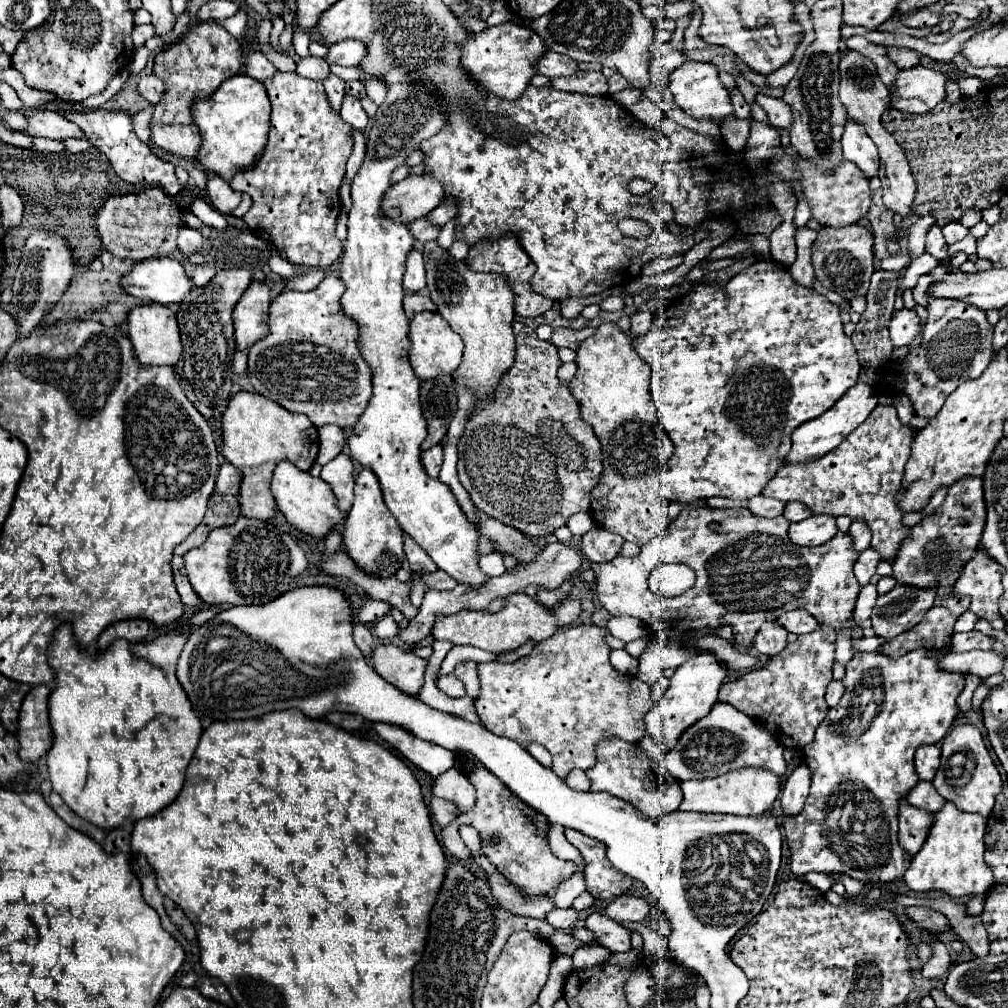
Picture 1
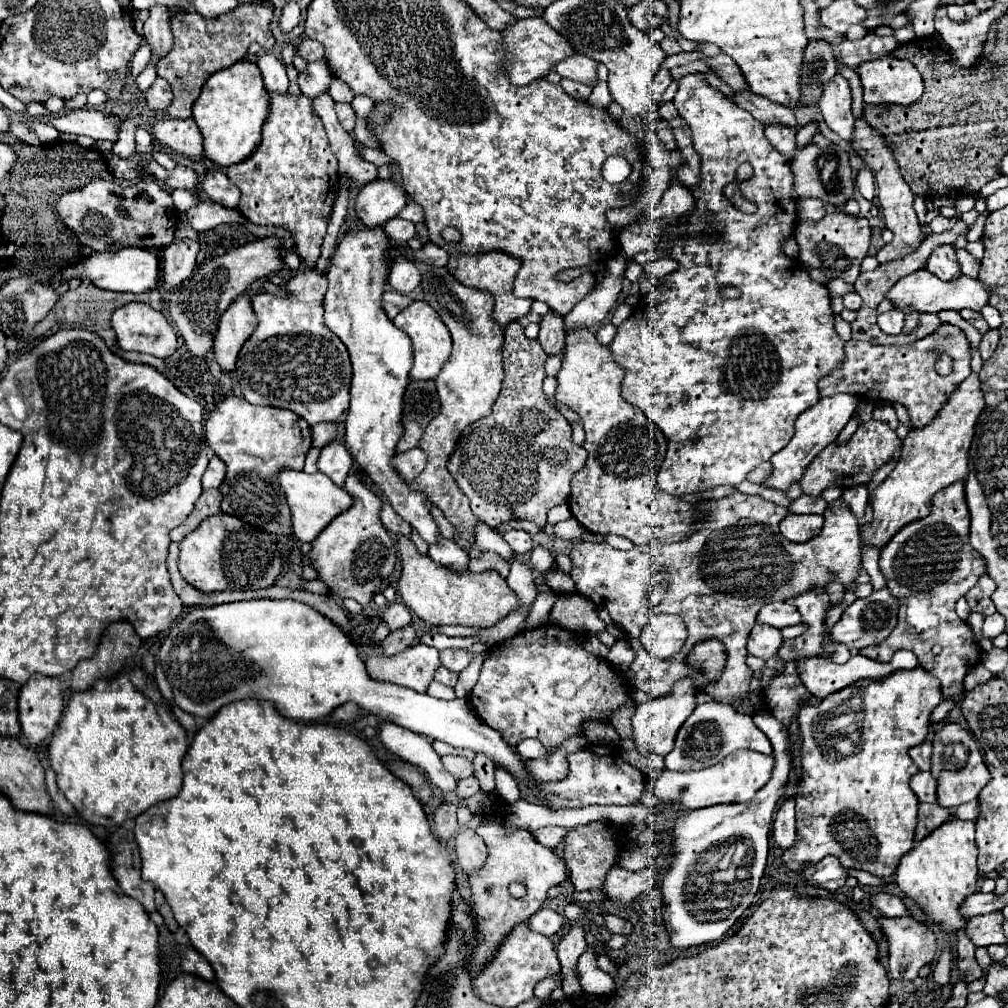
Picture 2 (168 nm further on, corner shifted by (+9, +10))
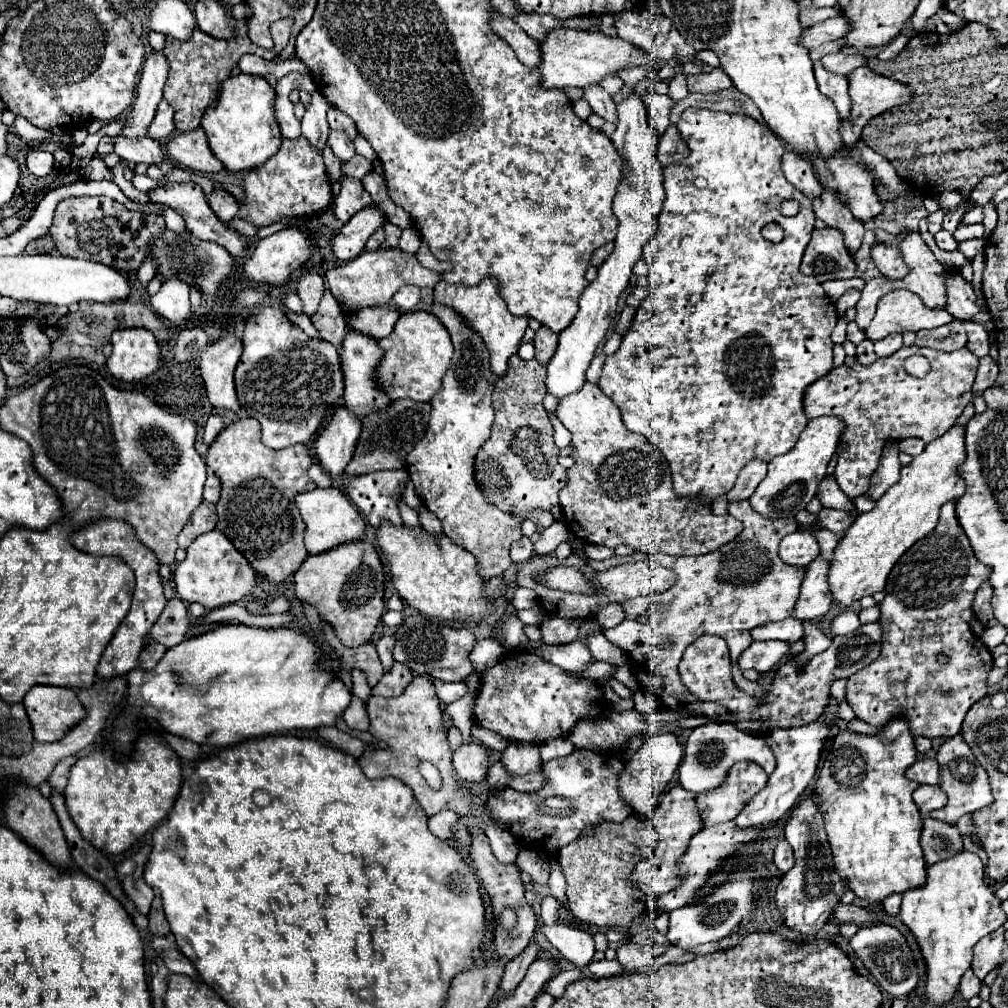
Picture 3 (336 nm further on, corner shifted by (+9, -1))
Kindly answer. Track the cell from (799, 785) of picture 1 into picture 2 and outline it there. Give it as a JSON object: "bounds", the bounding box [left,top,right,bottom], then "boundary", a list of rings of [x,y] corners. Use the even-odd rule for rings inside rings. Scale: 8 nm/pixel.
{"bounds":[772,797,796,847],"boundary":[[[788,797],[780,803],[776,811],[776,819],[772,825],[772,839],[778,847],[790,847],[796,835],[796,821],[794,821],[794,797]]]}

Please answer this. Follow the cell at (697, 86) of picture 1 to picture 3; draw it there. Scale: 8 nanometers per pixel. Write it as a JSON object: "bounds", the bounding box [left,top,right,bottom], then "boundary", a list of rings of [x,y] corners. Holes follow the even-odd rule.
{"bounds":[598,108,838,500],"boundary":[[[704,108],[684,110],[682,118],[678,122],[678,132],[680,132],[682,140],[688,144],[690,156],[676,164],[664,166],[664,188],[666,188],[664,208],[660,214],[658,230],[642,248],[642,258],[646,260],[646,264],[650,268],[650,286],[648,286],[650,294],[636,310],[632,326],[624,334],[620,348],[612,356],[606,356],[598,386],[622,412],[624,426],[630,432],[642,434],[650,444],[660,448],[660,452],[666,456],[670,470],[672,470],[674,490],[678,494],[714,500],[716,496],[726,494],[734,486],[736,476],[742,470],[742,466],[746,466],[746,462],[750,462],[754,458],[770,462],[774,456],[780,456],[780,454],[786,454],[788,450],[792,450],[800,432],[808,424],[808,418],[806,418],[804,406],[802,406],[804,392],[814,380],[826,376],[832,370],[832,346],[834,344],[830,340],[830,332],[836,326],[838,314],[836,314],[834,302],[828,296],[820,296],[820,292],[824,292],[820,282],[814,276],[806,276],[800,272],[800,260],[802,260],[806,244],[810,242],[810,234],[814,230],[816,216],[812,210],[812,202],[804,194],[798,194],[798,190],[794,190],[794,186],[790,186],[790,182],[786,182],[786,178],[782,174],[782,156],[786,152],[784,144],[766,126],[762,126],[760,122],[756,122],[750,116],[712,112],[712,110],[704,110]],[[784,200],[796,200],[800,204],[800,212],[794,218],[788,218],[778,210]],[[770,222],[776,222],[784,228],[786,236],[780,244],[772,244],[772,242],[764,240],[764,236],[760,234],[760,230]]]}

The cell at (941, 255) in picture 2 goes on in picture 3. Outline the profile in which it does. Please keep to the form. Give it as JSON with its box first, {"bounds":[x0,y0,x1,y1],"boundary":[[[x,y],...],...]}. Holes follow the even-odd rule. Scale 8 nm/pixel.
{"bounds":[946,274,990,324],"boundary":[[[948,274],[948,278],[950,278],[950,286],[946,286],[950,294],[950,306],[946,308],[948,314],[960,322],[964,320],[978,324],[988,322],[990,320],[988,308],[976,304],[976,294],[972,286],[960,274]]]}

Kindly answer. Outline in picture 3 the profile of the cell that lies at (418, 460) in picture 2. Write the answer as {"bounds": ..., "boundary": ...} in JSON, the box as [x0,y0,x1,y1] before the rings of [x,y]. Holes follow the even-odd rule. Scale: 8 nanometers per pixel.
{"bounds":[346,470,406,528],"boundary":[[[406,470],[370,472],[352,478],[346,488],[346,494],[374,528],[378,528],[382,520],[390,520],[398,526],[402,524],[398,500],[404,494],[406,480]]]}

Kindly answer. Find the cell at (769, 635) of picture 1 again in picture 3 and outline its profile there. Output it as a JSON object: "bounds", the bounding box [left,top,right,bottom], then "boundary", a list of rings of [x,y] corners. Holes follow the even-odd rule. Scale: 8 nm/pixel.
{"bounds":[738,642,788,674],"boundary":[[[752,642],[746,652],[738,658],[740,668],[754,668],[756,672],[764,674],[772,670],[788,650],[788,644],[784,642]]]}

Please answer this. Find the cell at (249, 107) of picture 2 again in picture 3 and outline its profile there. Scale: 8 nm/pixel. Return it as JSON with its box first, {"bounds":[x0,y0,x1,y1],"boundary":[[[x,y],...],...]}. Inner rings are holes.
{"bounds":[202,74,282,172],"boundary":[[[236,74],[226,78],[214,108],[206,110],[202,128],[208,136],[214,156],[228,172],[252,170],[264,164],[282,144],[282,134],[274,116],[274,88],[262,76]]]}

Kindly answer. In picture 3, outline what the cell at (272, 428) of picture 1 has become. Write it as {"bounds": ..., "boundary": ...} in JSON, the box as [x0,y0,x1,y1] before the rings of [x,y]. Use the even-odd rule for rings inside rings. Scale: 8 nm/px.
{"bounds":[206,418,316,584],"boundary":[[[242,418],[224,428],[214,444],[208,448],[206,466],[220,478],[222,496],[216,504],[218,508],[218,524],[216,528],[224,532],[226,538],[240,550],[240,554],[250,562],[250,566],[270,584],[284,582],[290,574],[294,574],[302,562],[310,556],[304,546],[304,530],[306,524],[298,512],[294,498],[300,492],[314,490],[316,484],[308,478],[308,468],[312,466],[312,458],[305,444],[296,444],[281,450],[274,450],[260,442],[260,426],[254,418]]]}

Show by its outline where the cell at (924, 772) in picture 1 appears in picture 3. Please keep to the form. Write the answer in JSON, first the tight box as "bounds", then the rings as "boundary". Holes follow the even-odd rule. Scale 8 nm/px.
{"bounds":[906,758,938,784],"boundary":[[[926,758],[922,762],[914,762],[906,770],[906,778],[918,784],[936,784],[938,782],[938,762],[934,758]]]}

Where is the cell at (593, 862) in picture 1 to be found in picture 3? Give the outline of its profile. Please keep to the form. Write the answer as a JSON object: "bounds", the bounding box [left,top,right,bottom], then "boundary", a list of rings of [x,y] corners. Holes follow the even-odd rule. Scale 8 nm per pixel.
{"bounds":[558,814,658,928],"boundary":[[[630,814],[622,824],[600,824],[592,834],[580,834],[570,846],[558,852],[564,878],[568,882],[566,896],[570,912],[590,926],[600,928],[628,928],[634,920],[634,906],[646,894],[628,882],[628,876],[638,862],[650,858],[656,850],[658,834],[648,818]],[[622,828],[638,828],[638,832],[624,832]]]}

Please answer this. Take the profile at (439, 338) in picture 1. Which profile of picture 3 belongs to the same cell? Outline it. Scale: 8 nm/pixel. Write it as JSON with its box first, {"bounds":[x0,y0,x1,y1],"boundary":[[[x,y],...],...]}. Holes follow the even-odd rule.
{"bounds":[374,310,454,402],"boundary":[[[424,310],[404,312],[396,322],[394,332],[378,340],[378,344],[384,348],[384,356],[378,364],[378,370],[374,372],[374,378],[382,392],[386,392],[392,402],[402,398],[410,398],[414,402],[430,402],[440,390],[442,376],[446,374],[454,352],[448,330],[442,326],[442,322]]]}

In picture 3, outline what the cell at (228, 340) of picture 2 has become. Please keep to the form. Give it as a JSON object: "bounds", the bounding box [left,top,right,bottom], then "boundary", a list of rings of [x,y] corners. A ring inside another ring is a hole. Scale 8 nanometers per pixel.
{"bounds":[200,334,242,410],"boundary":[[[234,334],[220,338],[200,356],[200,372],[208,400],[216,410],[238,410],[234,368],[242,354],[242,340]]]}

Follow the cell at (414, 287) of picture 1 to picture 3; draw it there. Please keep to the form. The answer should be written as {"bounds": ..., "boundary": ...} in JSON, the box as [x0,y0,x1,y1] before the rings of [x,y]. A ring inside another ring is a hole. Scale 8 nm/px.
{"bounds":[394,286,420,312],"boundary":[[[404,286],[394,294],[394,302],[400,312],[414,312],[420,302],[420,290],[416,286]]]}

